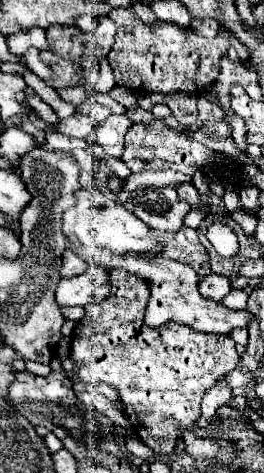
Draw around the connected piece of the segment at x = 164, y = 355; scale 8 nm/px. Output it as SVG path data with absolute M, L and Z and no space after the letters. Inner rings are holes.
M113 269L111 275L111 293L105 301L93 303L85 307L83 319L73 329L71 337L71 353L69 359L77 367L77 375L85 383L107 383L117 389L119 399L123 403L123 411L131 421L137 437L151 447L157 455L165 455L175 449L177 445L177 427L193 427L195 421L201 417L201 399L203 395L229 371L233 371L239 363L239 353L235 351L235 341L227 335L213 335L213 333L199 333L189 329L189 325L167 321L165 325L151 329L143 323L145 305L149 299L149 285L141 277Z

